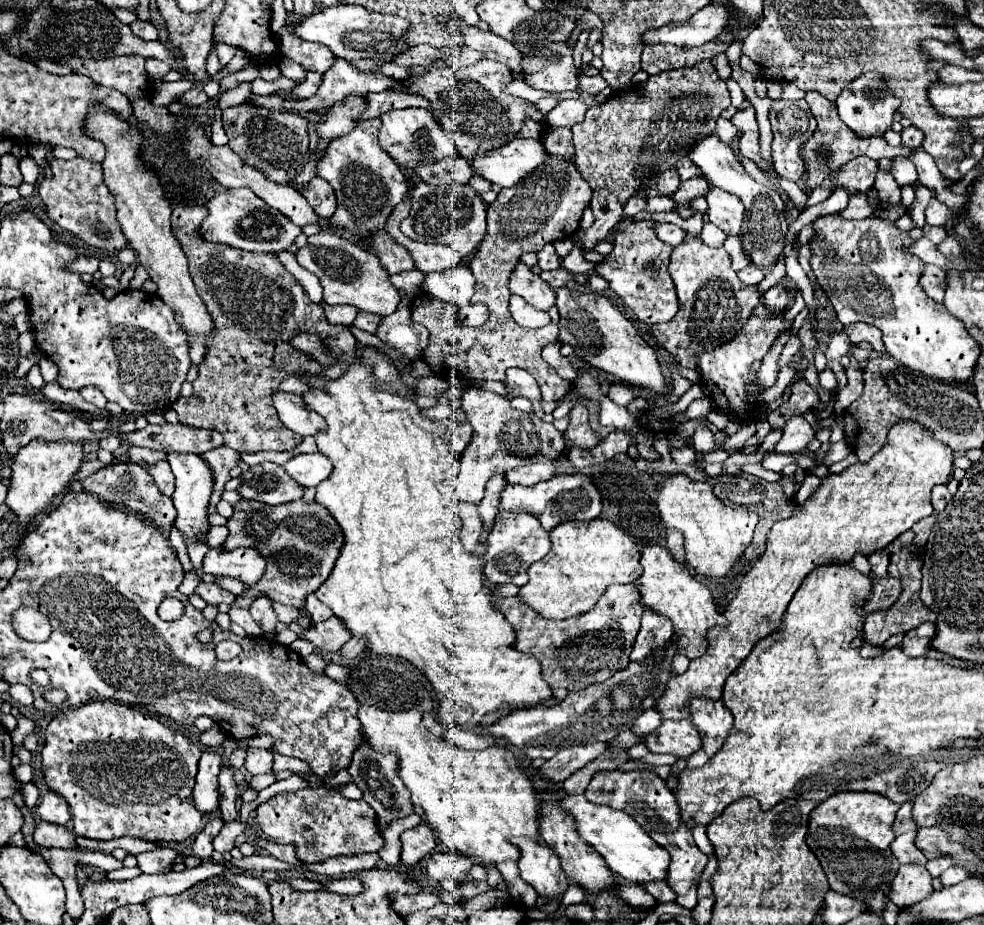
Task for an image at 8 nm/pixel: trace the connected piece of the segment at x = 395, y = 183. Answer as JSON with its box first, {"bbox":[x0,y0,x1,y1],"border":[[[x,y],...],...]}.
{"bbox":[316,118,408,244],"border":[[[380,118],[360,120],[348,134],[332,138],[324,150],[324,156],[316,162],[316,174],[328,180],[336,192],[338,208],[332,222],[344,228],[344,238],[354,244],[360,236],[380,230],[392,208],[408,194],[406,176],[392,162],[388,152],[378,146],[380,124]]]}

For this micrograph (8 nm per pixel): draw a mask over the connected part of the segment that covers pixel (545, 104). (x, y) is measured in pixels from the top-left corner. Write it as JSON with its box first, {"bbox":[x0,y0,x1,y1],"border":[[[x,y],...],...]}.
{"bbox":[536,92,574,112],"border":[[[560,92],[560,94],[554,94],[554,96],[550,96],[550,98],[542,98],[536,106],[538,106],[542,112],[548,112],[548,110],[552,110],[552,108],[556,106],[556,102],[558,102],[558,100],[574,98],[574,96],[570,96],[570,94],[574,94],[574,92]]]}

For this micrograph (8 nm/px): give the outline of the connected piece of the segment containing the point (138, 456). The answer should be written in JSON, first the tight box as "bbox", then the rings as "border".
{"bbox":[124,448,164,462],"border":[[[128,448],[128,452],[124,454],[128,462],[158,462],[158,460],[164,460],[164,452],[152,452],[152,450],[146,450],[146,448]]]}

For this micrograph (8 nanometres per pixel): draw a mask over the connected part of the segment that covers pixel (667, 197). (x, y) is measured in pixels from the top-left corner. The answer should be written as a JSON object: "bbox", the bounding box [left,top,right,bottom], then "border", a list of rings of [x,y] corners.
{"bbox":[644,194,674,212],"border":[[[658,194],[658,196],[650,198],[650,200],[648,200],[648,206],[646,206],[644,210],[646,210],[646,212],[664,212],[664,202],[674,204],[672,194]]]}

